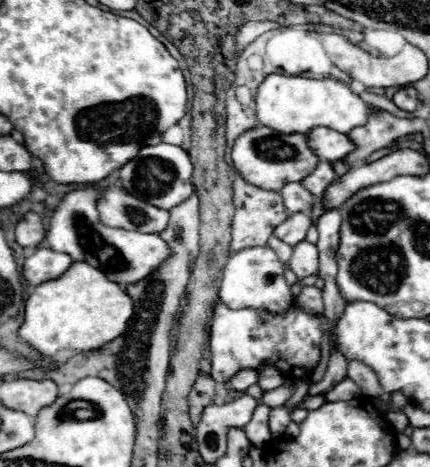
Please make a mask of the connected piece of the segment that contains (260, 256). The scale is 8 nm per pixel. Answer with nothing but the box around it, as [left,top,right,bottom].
[219,246,293,312]

